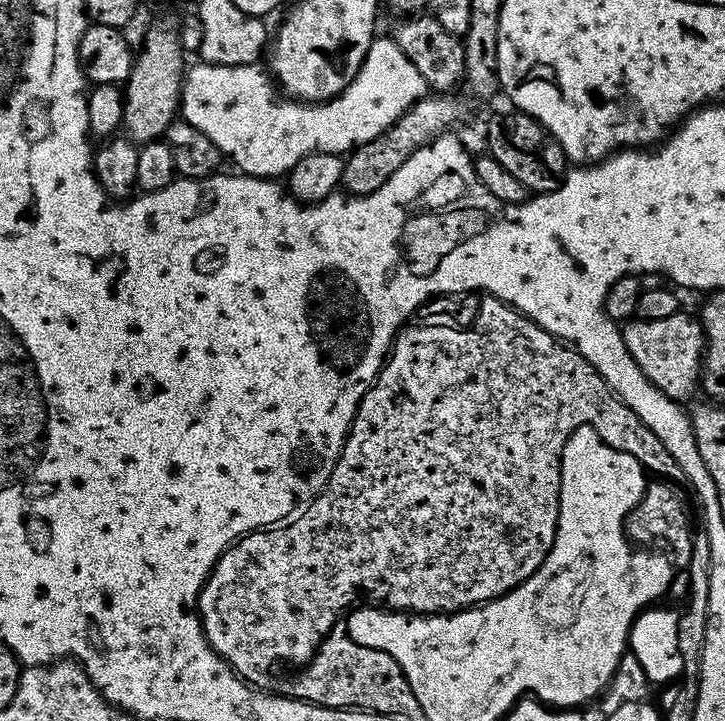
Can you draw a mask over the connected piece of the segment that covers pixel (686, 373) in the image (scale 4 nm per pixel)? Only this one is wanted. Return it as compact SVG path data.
M683 311L675 312L670 318L657 320L637 320L635 318L623 325L622 331L626 350L638 362L642 374L662 390L672 400L688 402L692 391L698 388L702 376L702 361L706 356L704 329L699 319L684 316Z

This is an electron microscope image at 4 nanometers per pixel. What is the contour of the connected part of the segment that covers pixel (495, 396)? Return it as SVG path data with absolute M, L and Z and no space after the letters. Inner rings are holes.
M488 300L472 332L457 333L446 328L428 328L423 332L408 333L403 347L394 351L395 360L392 360L387 372L384 372L384 377L369 388L368 393L360 400L360 405L356 407L356 416L348 429L344 449L340 452L338 462L319 496L283 526L273 526L241 536L231 548L221 554L220 561L212 567L208 581L200 592L198 615L200 624L204 627L204 637L208 639L210 647L229 664L232 671L249 685L272 684L285 675L283 672L291 664L299 670L312 660L317 645L317 641L312 640L314 628L302 628L300 632L298 610L302 610L304 614L312 610L312 592L316 592L318 608L318 592L330 590L330 584L450 584L450 594L456 592L454 598L460 598L464 602L466 598L462 596L462 584L480 590L474 594L468 592L468 600L474 600L488 596L488 592L496 590L496 584L509 584L516 588L522 582L526 582L526 578L530 578L540 569L556 537L560 513L562 450L570 434L574 434L574 430L582 426L590 425L600 435L602 442L606 442L606 446L614 446L614 450L622 450L638 458L645 473L652 475L653 472L653 477L672 486L685 483L682 466L674 462L670 450L662 446L654 430L650 430L650 426L646 426L646 422L642 422L642 418L638 418L638 414L634 414L634 410L630 410L626 402L622 402L612 393L612 388L600 377L598 370L594 370L594 366L590 366L590 362L586 362L586 358L582 358L582 354L578 354L575 348L557 340L545 328L535 324L529 316L524 316L504 300Z

